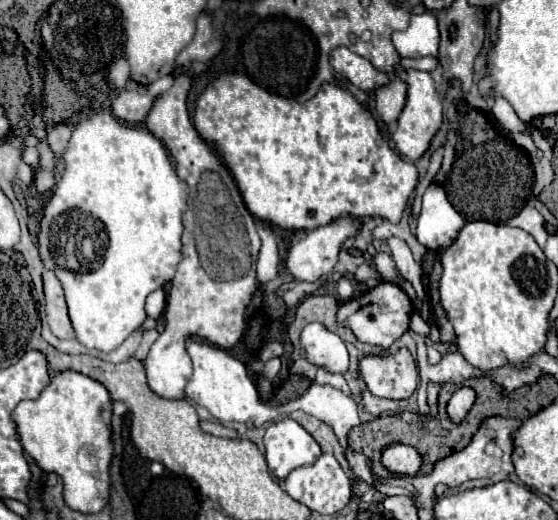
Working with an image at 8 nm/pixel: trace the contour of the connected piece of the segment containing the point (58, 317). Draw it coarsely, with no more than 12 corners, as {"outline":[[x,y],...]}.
{"outline":[[44,270],[48,326],[58,338],[74,338],[62,284]]}

